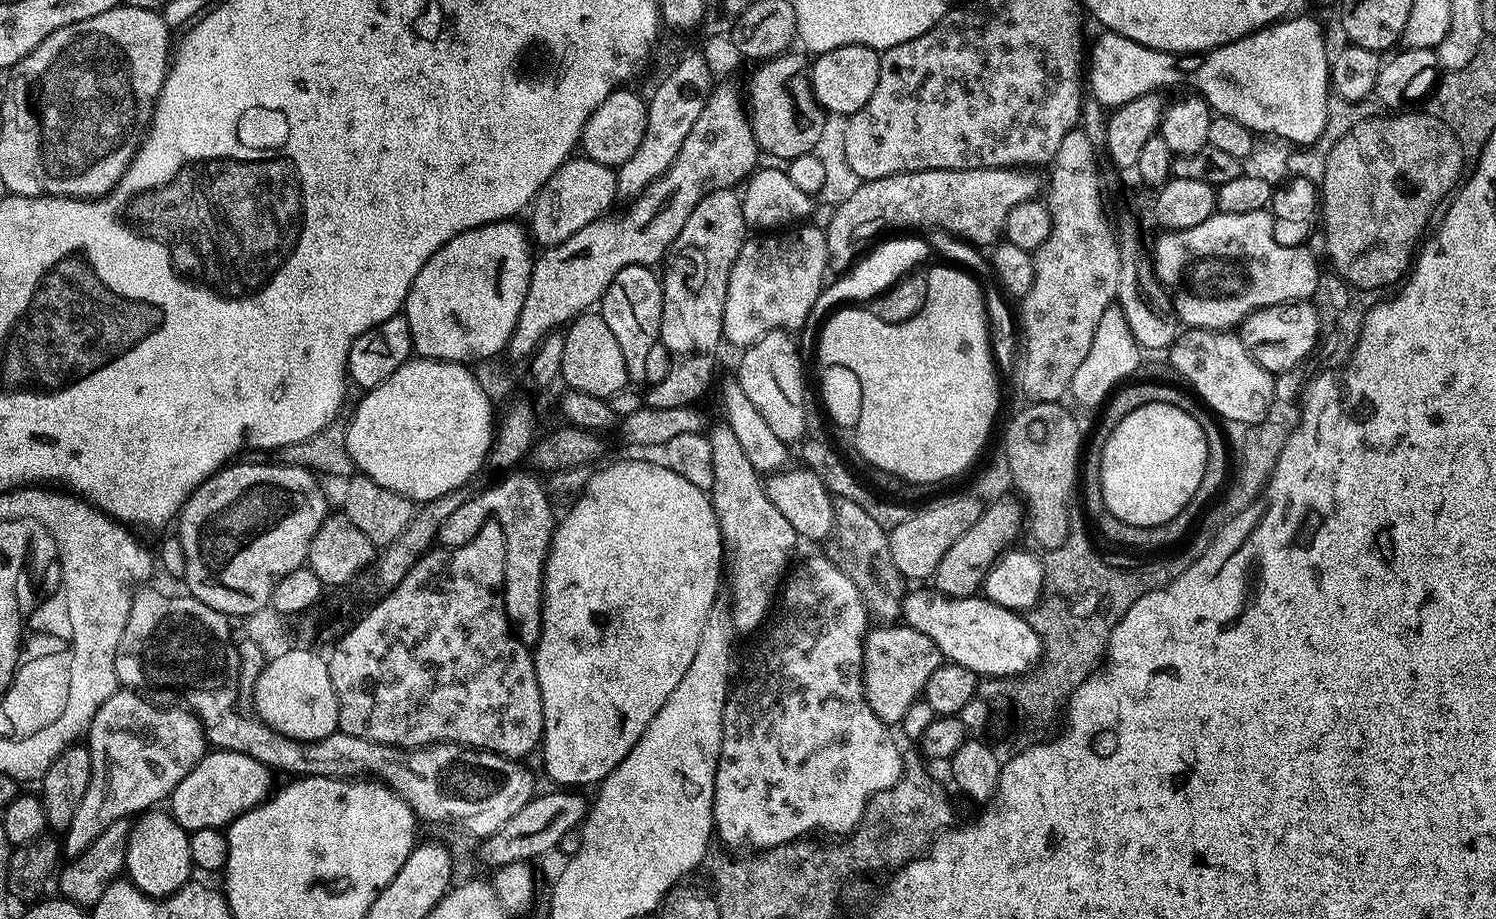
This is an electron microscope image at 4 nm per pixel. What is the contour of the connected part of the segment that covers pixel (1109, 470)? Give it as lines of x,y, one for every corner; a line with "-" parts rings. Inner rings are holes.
1150,402
1146,406
1138,406
1138,410
1126,414
1126,418
1122,418
1122,422
1118,422
1118,426
1114,426
1114,434
1110,434
1110,438
1102,450
1102,494
1104,495
1106,506
1110,510
1110,514
1114,514
1114,518
1118,518
1130,526
1138,526
1139,528
1158,526
1159,524
1165,524
1173,520
1187,506
1190,498
1194,498
1194,490
1198,490
1198,486
1202,482
1204,472
1207,469
1208,443
1206,442
1206,434
1202,430
1200,423
1186,410
1182,410
1178,406
1163,404
1162,402

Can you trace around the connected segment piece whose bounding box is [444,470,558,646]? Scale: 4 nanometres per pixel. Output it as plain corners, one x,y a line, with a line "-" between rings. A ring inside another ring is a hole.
520,470
501,475
500,481
485,492
469,495
468,501
454,514
448,515
444,528
483,528
485,520
491,519
502,526
506,534
506,570
504,571
504,609
508,623
523,644
535,646
542,634
542,610
544,609
544,567
552,536
556,532
558,516
552,513
553,501
547,487
540,484
524,484

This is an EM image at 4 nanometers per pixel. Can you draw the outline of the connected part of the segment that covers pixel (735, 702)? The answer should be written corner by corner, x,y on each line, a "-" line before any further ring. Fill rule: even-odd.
827,555
812,556
805,564
798,564
791,569
779,593
778,607
774,615
755,637
756,645
749,650
748,657
744,660
744,669
741,672
739,669
738,672
740,684
731,685
724,707
722,746
714,790
714,832
726,847
740,848
736,850
777,848
811,837
813,835
811,832
825,832
828,838
847,837
860,825
860,819
864,816
866,806
874,798
874,794
893,788
906,771
906,763
904,764
903,758
900,757
900,748
892,737
893,729
884,724
882,718
874,714
874,710
870,710
870,702
864,693
864,640
870,631
870,617
858,586
854,586
854,582
850,582
850,578
846,578
846,574
842,574
840,567

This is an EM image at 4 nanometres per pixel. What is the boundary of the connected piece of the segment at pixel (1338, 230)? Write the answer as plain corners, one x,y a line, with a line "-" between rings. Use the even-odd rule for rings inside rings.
1414,110
1404,111
1358,121
1329,150
1328,161
1324,160
1322,164
1325,172
1322,181
1324,248
1337,274
1356,288
1388,288
1405,279
1429,231
1428,223
1436,207
1440,203
1443,205
1457,191
1466,176
1460,169
1460,148
1456,148
1452,132
1448,132
1444,124
1436,124
1436,120
1428,120
1425,114
1417,116

